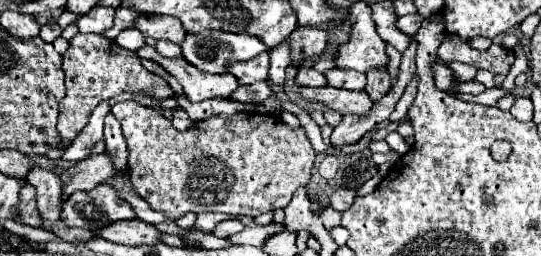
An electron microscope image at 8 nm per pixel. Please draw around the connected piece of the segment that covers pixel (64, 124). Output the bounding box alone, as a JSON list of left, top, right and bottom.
[56,34,174,142]

